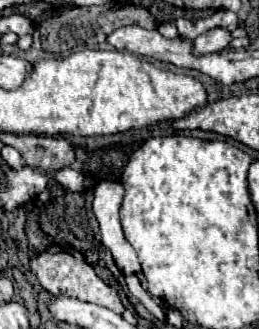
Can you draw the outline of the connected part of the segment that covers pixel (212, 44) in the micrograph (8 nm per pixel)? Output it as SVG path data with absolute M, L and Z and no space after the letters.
M222 27L210 29L192 41L192 55L218 53L226 49L228 43L230 43L230 31L222 31Z

